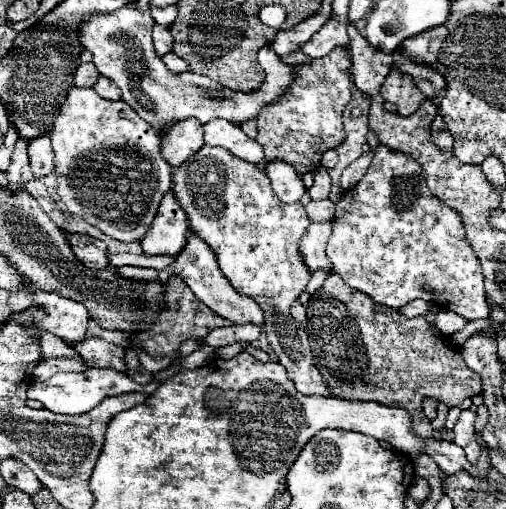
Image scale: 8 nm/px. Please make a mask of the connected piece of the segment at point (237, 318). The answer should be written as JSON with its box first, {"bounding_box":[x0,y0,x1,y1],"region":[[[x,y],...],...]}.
{"bounding_box":[158,232,263,326],"region":[[[189,232],[189,240],[187,240],[185,248],[179,252],[175,262],[171,266],[167,266],[165,270],[161,270],[158,278],[165,284],[171,274],[183,278],[183,282],[193,290],[193,294],[203,304],[207,304],[215,314],[231,320],[233,324],[257,324],[257,326],[263,324],[261,308],[257,308],[257,304],[253,300],[249,300],[247,296],[241,296],[241,294],[233,292],[233,288],[229,288],[229,282],[221,276],[221,270],[217,268],[217,258],[213,256],[213,250],[203,240],[197,240],[197,236],[193,236],[191,232]]]}

